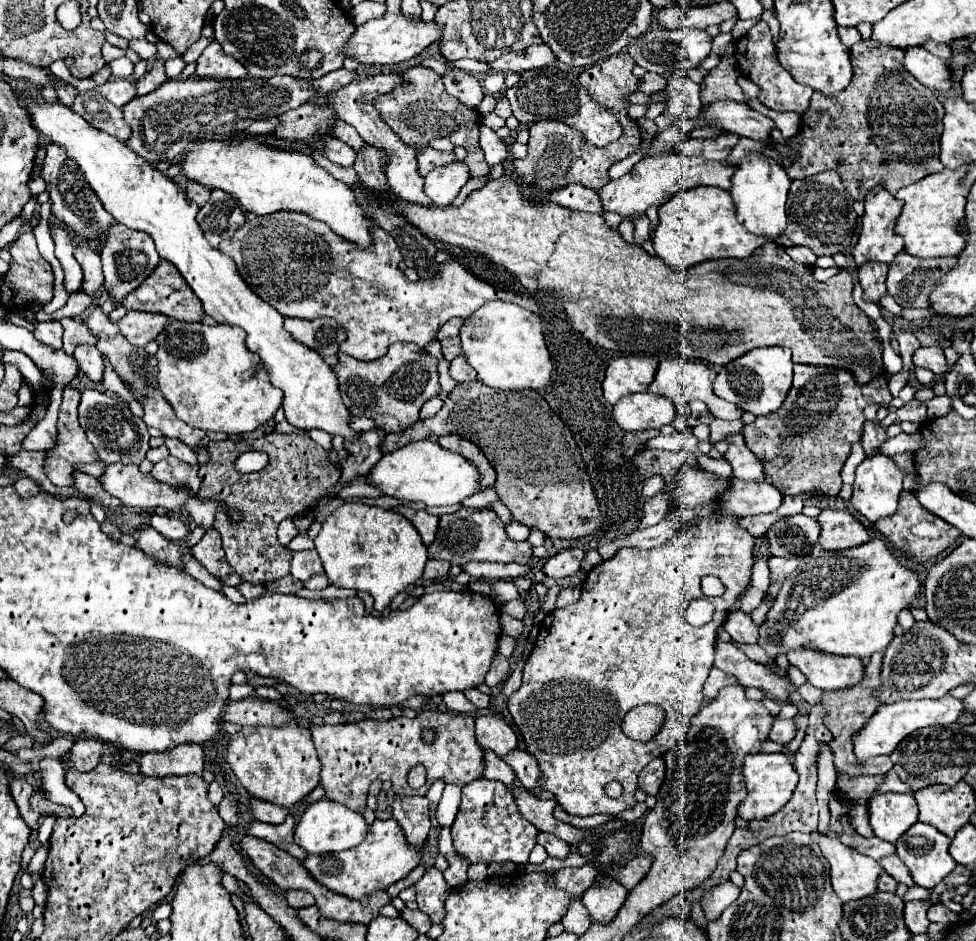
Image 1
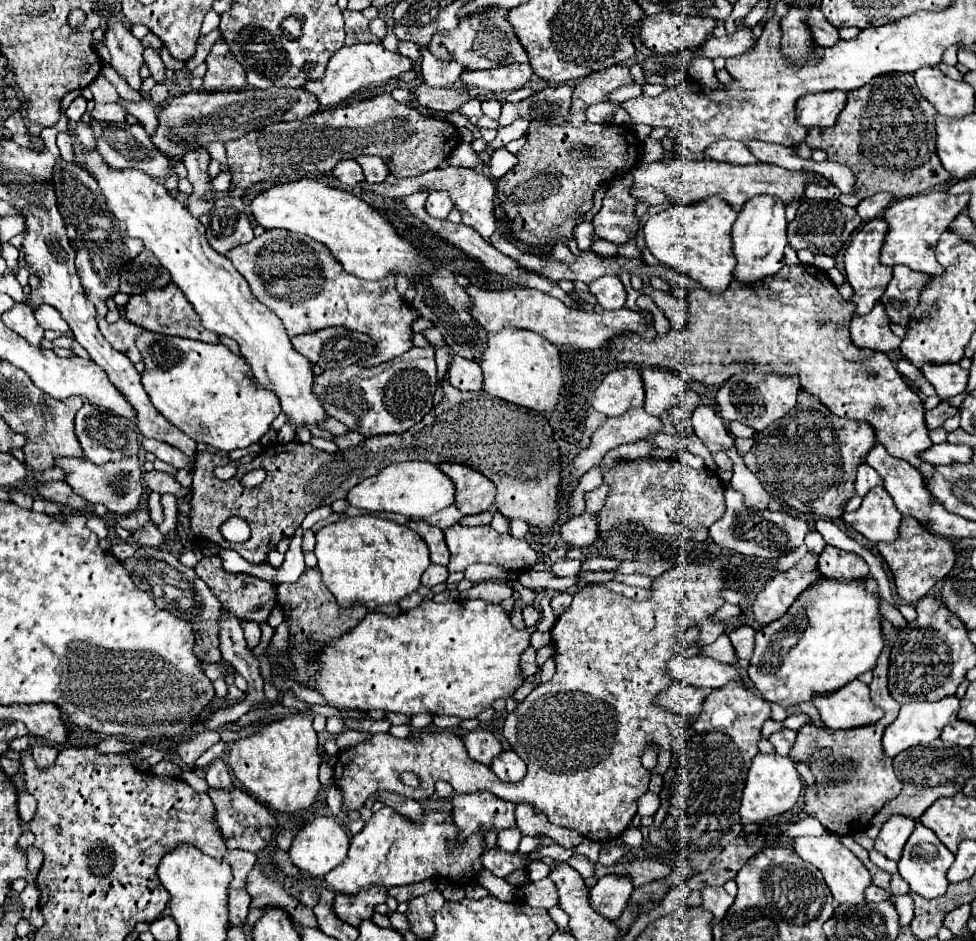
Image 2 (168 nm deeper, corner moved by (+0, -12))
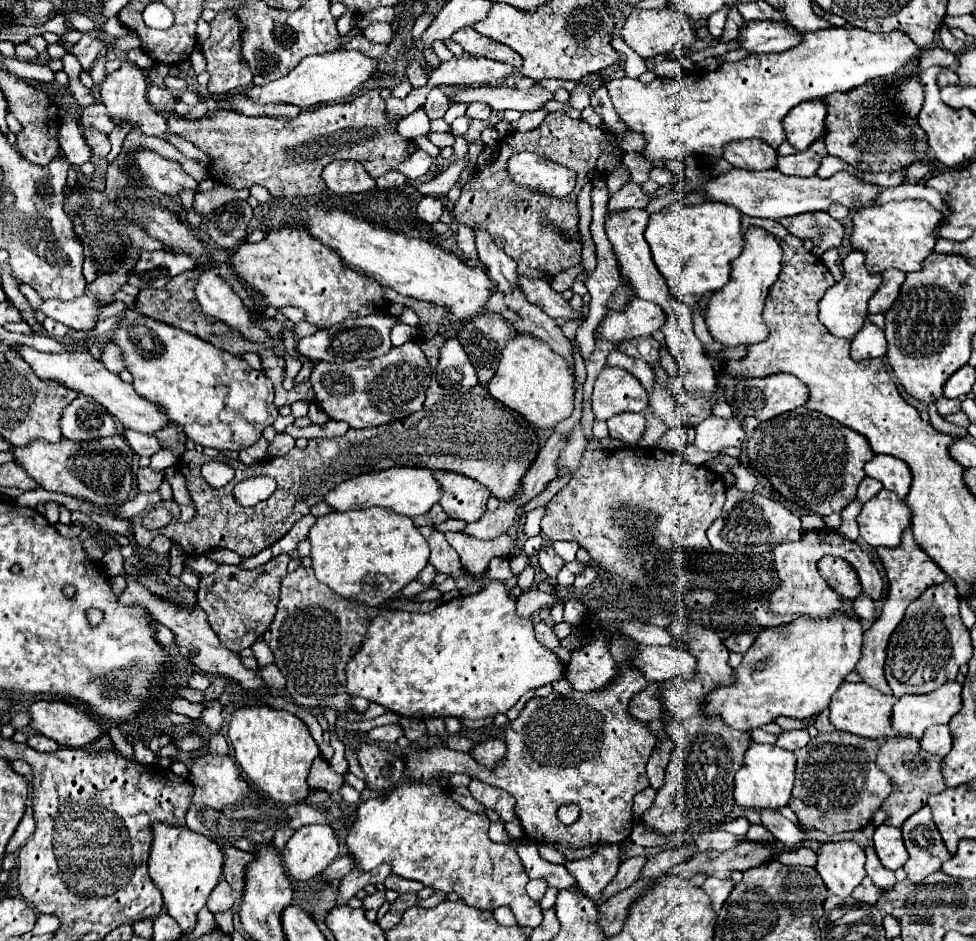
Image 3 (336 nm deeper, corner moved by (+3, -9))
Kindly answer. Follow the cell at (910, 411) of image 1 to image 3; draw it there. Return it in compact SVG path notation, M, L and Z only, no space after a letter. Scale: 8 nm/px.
M938 398L938 400L936 400L936 406L938 406L938 414L940 414L940 416L948 416L948 414L960 412L960 400Z

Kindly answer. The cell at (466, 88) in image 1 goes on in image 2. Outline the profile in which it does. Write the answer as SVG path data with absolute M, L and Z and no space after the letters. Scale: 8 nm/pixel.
M489 9L485 13L463 19L453 31L437 33L429 45L429 51L443 61L459 61L465 69L495 69L511 63L527 63L527 51L517 41L511 25L507 23L507 11Z

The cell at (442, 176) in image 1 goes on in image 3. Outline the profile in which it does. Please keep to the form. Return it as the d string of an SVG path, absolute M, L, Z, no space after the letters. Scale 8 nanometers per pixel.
M424 196L424 198L418 202L416 214L418 214L422 220L426 220L426 222L436 222L436 220L440 218L442 210L444 210L444 204L442 204L438 198L434 198L434 196Z

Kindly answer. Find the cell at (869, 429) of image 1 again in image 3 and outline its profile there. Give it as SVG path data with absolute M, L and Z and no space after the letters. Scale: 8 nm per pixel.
M866 476L862 482L860 482L860 486L858 486L858 500L864 504L864 502L868 502L874 494L878 494L882 490L882 484L880 482L876 482L874 478L870 478L870 476Z

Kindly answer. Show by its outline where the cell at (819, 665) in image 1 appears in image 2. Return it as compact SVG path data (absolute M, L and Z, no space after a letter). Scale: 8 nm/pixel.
M859 679L841 687L839 693L813 699L813 705L819 709L821 721L829 729L865 727L873 725L885 715L883 709L873 705L869 697L869 687Z

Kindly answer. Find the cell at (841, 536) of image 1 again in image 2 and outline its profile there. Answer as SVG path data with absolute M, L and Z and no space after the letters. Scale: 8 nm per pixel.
M825 545L819 555L819 571L823 577L837 581L865 581L869 577L869 567L859 555L839 551L831 545Z

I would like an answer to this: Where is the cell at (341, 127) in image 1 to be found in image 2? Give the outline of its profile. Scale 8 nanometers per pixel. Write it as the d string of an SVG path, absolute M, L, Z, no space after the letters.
M361 155L361 157L357 157L357 163L363 167L365 181L371 185L373 183L385 183L385 179L389 177L389 169L387 169L387 165L383 165L383 161L379 161L379 157Z

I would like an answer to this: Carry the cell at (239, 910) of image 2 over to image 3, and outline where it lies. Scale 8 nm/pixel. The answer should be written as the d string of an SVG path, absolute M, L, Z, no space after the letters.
M220 880L218 886L216 886L216 890L212 890L212 894L210 894L210 898L208 898L208 908L210 908L210 912L216 914L216 912L226 912L226 910L230 910L232 904L234 904L232 888L228 886L228 882Z

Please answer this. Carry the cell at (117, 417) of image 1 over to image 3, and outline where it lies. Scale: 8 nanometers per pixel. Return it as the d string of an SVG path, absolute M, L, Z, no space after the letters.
M78 396L62 414L62 434L72 442L90 442L118 434L118 428L104 406Z

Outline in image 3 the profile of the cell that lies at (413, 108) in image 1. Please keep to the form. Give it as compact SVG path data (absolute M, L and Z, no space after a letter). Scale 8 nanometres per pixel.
M378 88L368 90L352 102L306 110L292 120L252 118L230 110L216 110L198 122L188 122L176 114L166 114L166 118L174 134L192 140L192 144L212 158L210 174L216 182L232 188L260 184L276 200L322 192L326 188L322 168L334 160L358 160L372 178L378 178L410 156L410 140L400 136L396 122L386 116L386 102Z

